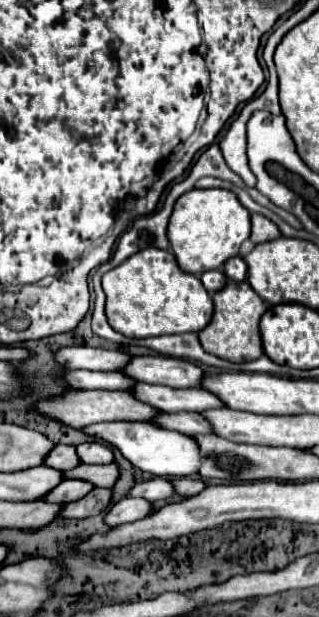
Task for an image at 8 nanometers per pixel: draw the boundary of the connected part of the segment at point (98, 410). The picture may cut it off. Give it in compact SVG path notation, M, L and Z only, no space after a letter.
M79 390L79 392L69 392L65 396L61 396L59 400L51 400L51 402L39 402L37 410L43 412L49 418L61 420L67 426L73 428L85 428L89 424L97 424L97 422L111 422L111 420L145 420L145 422L153 422L157 416L161 416L163 412L153 408L147 402L137 400L131 392L111 392L111 390Z

